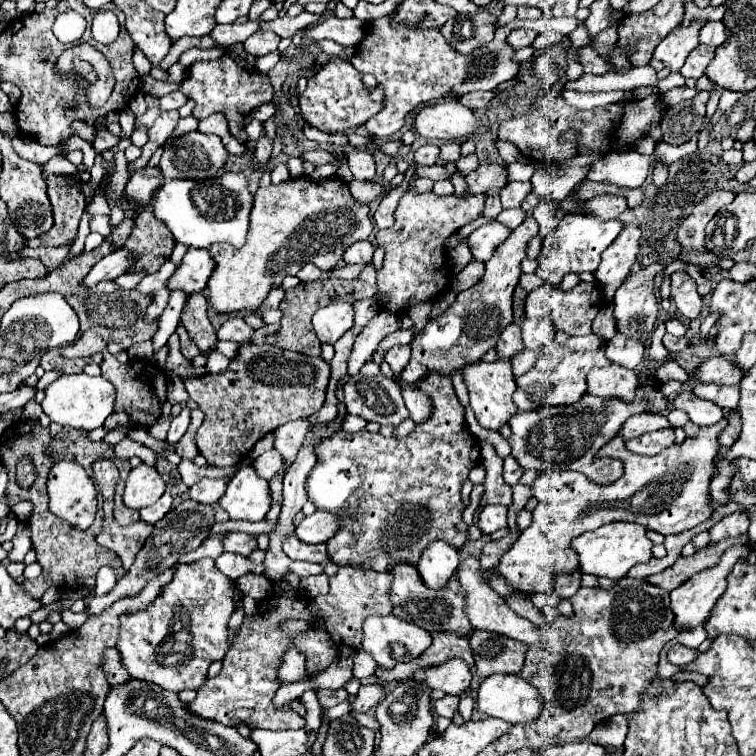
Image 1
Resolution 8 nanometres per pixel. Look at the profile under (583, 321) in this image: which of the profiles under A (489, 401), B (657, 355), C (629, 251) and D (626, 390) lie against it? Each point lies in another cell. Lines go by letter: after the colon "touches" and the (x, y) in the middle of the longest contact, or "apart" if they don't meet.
A: apart
B: apart
C: touches (599, 292)
D: apart

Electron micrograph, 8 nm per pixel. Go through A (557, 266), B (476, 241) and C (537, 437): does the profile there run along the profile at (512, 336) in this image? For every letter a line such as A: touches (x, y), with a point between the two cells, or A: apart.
A: apart
B: apart
C: apart

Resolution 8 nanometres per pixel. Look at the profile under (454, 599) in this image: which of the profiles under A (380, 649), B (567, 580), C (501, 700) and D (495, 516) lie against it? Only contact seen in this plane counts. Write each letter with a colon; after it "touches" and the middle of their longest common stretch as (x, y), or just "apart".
A: touches (411, 622)
B: apart
C: apart
D: apart

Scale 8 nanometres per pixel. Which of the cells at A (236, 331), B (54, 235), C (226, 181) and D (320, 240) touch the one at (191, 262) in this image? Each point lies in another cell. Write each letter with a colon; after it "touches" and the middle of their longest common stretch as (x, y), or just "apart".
A: apart
B: apart
C: touches (199, 247)
D: touches (212, 270)

